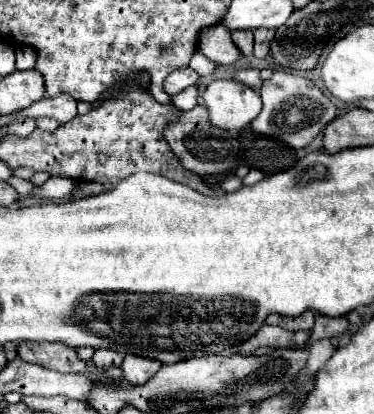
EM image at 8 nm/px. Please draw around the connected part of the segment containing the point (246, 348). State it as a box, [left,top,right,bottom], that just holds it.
[235,324,309,356]

